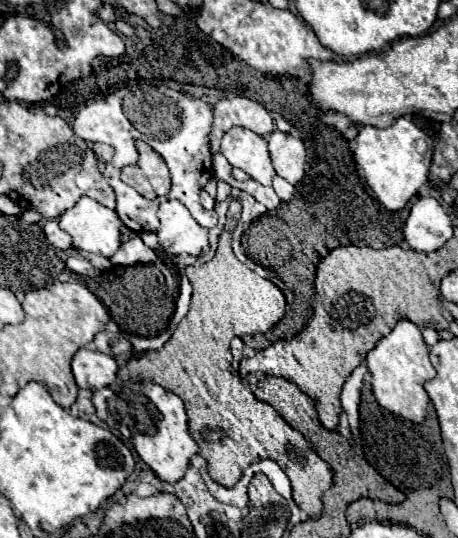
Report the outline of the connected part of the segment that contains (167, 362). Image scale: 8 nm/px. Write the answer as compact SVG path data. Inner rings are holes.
M232 199L214 259L200 267L186 267L186 275L194 287L192 303L168 343L160 351L134 355L126 367L132 381L160 383L184 401L190 435L198 443L200 455L208 461L208 473L216 483L234 487L246 467L260 459L274 459L284 467L294 487L296 505L312 519L318 519L322 515L322 493L332 485L330 465L316 455L304 435L292 429L274 407L254 397L246 379L232 371L230 339L270 331L284 317L286 309L282 291L272 281L250 271L232 253L230 241L240 209L240 201ZM242 421L248 421L250 429Z

